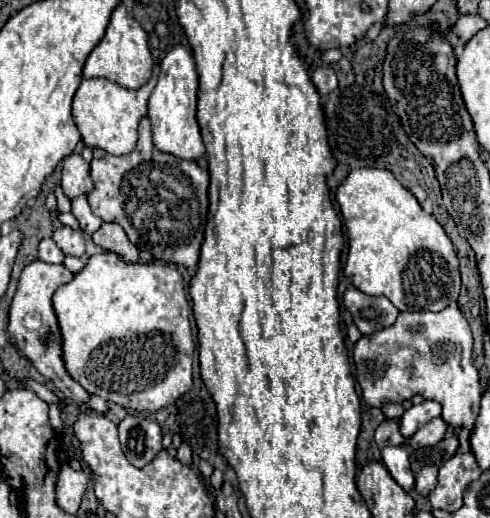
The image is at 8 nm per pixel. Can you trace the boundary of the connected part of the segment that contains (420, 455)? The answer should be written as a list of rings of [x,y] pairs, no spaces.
[[[445,437],[435,447],[423,447],[411,453],[411,471],[415,475],[415,489],[421,495],[429,495],[429,491],[437,483],[439,467],[457,453],[457,447],[459,447],[457,439],[449,439],[447,443]]]

